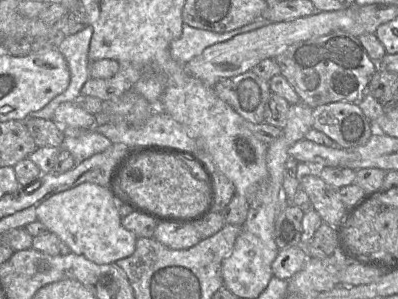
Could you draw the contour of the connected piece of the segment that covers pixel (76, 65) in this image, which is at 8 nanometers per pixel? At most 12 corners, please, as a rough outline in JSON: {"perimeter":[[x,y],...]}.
{"perimeter":[[89,25],[57,49],[70,72],[69,86],[28,117],[51,120],[62,102],[74,102],[90,78]]}

